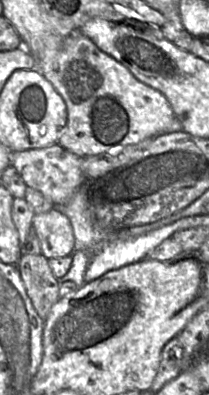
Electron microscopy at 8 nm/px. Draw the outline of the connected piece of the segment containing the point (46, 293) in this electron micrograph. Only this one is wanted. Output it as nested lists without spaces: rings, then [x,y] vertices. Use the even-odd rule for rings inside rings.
[[[22,254],[17,268],[31,302],[45,321],[51,307],[58,301],[59,280],[54,276],[43,254]]]

